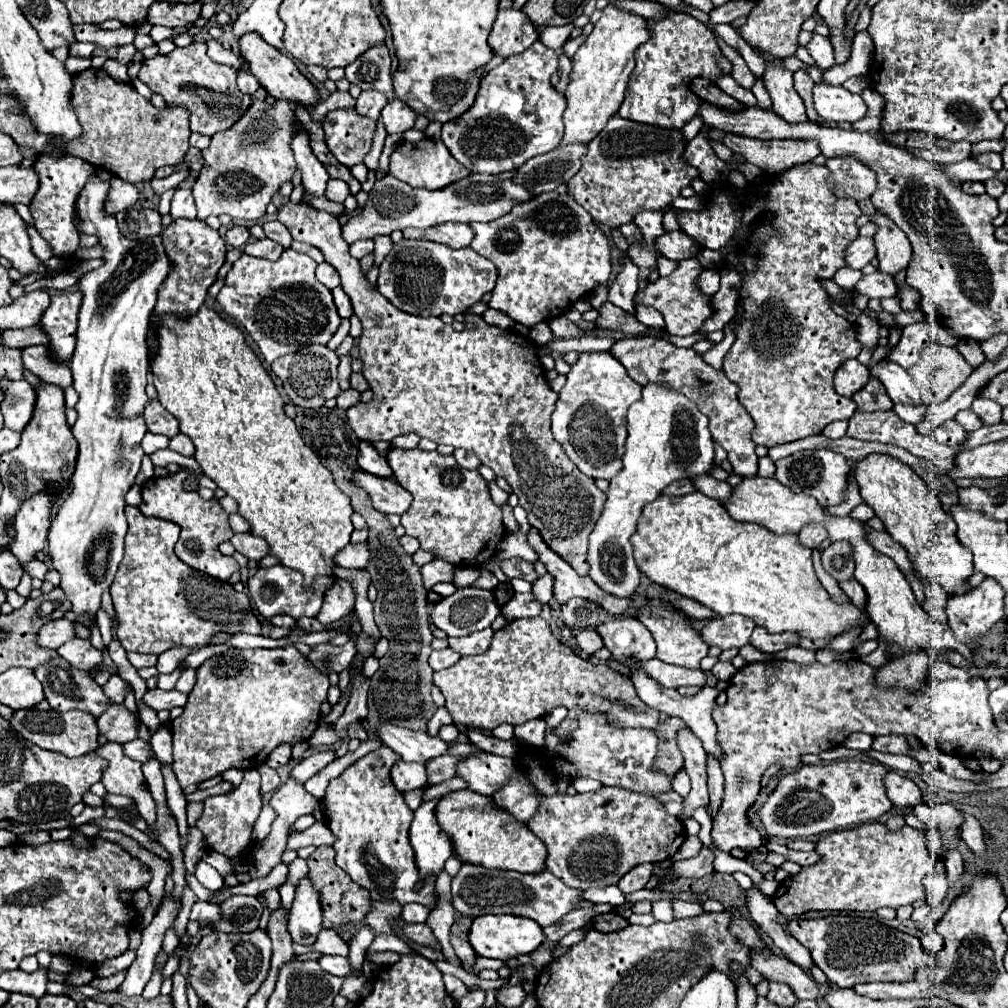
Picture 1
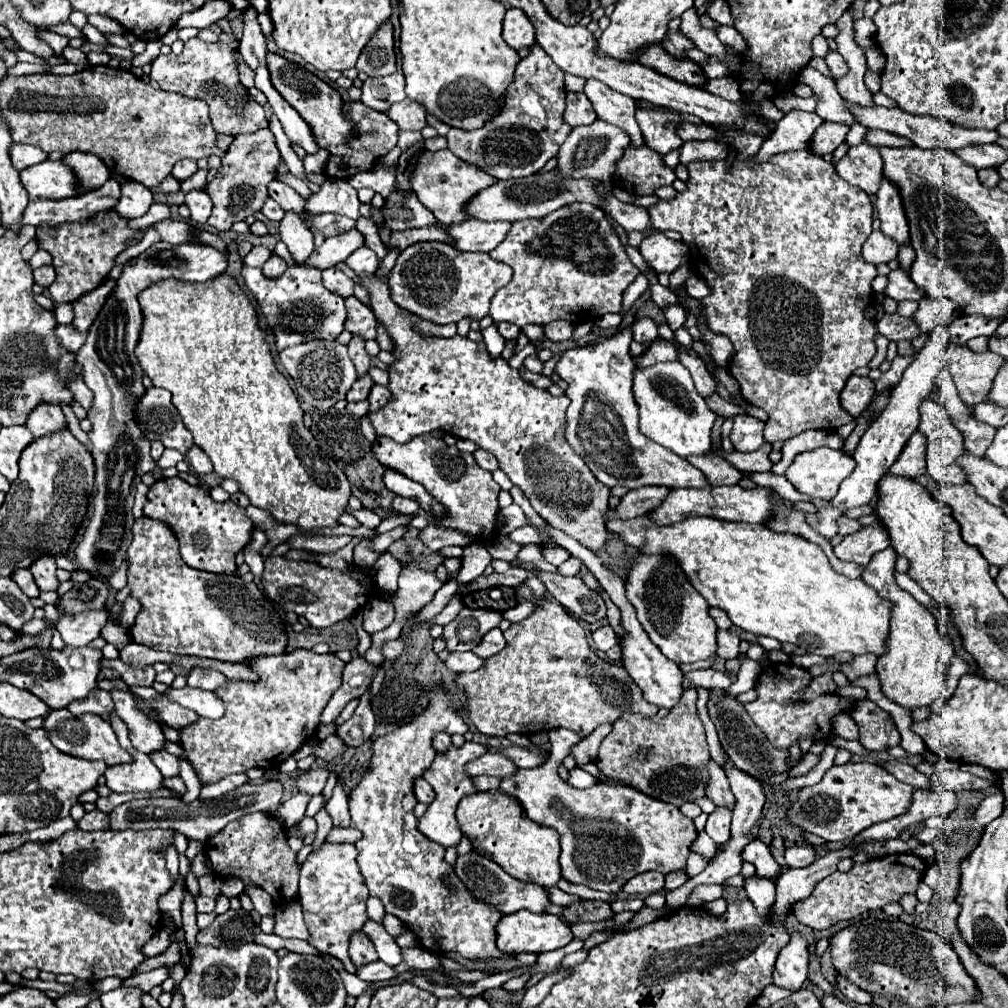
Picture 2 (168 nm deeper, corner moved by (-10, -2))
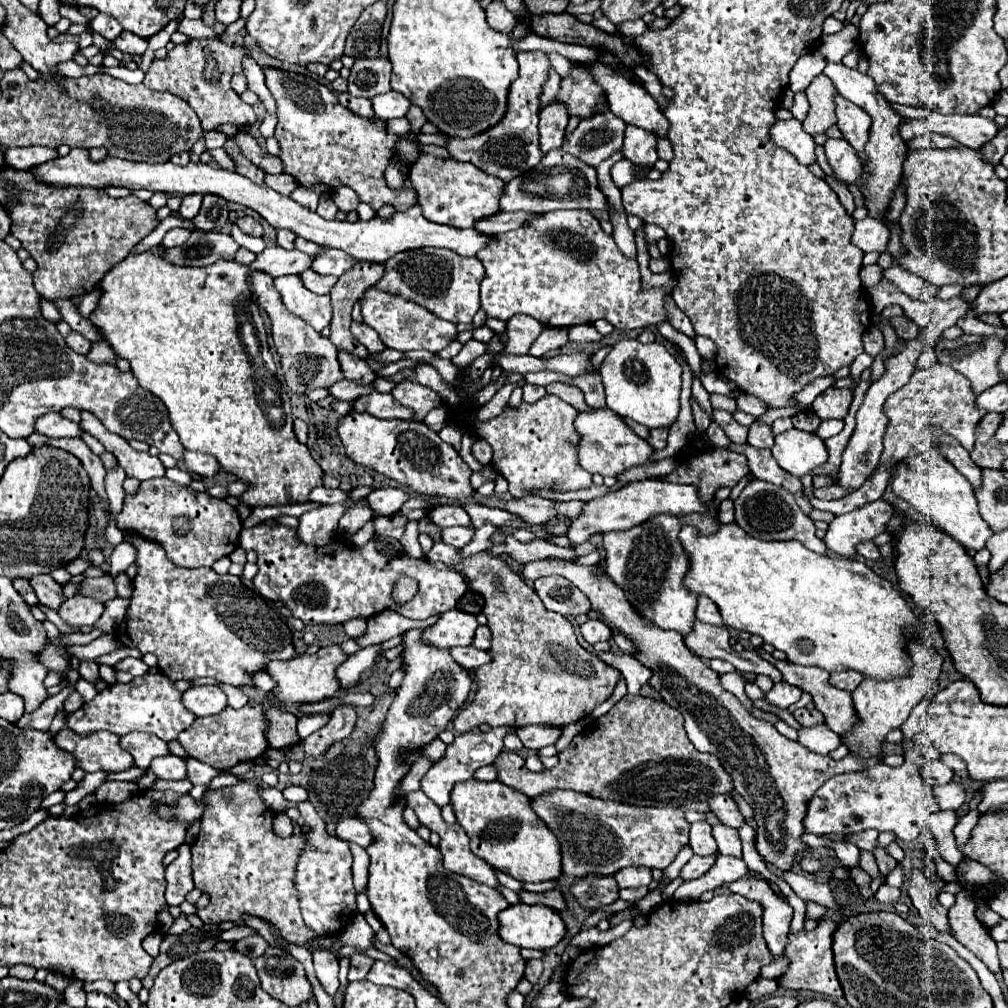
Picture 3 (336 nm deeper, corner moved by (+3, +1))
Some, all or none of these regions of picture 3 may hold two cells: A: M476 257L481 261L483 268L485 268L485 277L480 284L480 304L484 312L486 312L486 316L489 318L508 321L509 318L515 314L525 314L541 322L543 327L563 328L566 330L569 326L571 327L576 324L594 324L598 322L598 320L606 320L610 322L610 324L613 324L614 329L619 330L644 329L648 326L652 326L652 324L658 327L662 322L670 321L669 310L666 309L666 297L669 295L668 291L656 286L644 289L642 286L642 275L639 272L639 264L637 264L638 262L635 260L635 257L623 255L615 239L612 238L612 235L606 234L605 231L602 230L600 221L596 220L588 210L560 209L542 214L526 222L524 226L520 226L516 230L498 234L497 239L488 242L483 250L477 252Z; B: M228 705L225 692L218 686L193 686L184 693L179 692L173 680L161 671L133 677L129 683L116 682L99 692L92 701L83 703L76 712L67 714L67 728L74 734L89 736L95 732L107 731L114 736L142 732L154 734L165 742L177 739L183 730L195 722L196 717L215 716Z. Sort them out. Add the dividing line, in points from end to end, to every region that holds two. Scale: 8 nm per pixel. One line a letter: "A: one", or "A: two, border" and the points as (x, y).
A: one
B: two, border (183, 693), (181, 697), (182, 703), (196, 716)

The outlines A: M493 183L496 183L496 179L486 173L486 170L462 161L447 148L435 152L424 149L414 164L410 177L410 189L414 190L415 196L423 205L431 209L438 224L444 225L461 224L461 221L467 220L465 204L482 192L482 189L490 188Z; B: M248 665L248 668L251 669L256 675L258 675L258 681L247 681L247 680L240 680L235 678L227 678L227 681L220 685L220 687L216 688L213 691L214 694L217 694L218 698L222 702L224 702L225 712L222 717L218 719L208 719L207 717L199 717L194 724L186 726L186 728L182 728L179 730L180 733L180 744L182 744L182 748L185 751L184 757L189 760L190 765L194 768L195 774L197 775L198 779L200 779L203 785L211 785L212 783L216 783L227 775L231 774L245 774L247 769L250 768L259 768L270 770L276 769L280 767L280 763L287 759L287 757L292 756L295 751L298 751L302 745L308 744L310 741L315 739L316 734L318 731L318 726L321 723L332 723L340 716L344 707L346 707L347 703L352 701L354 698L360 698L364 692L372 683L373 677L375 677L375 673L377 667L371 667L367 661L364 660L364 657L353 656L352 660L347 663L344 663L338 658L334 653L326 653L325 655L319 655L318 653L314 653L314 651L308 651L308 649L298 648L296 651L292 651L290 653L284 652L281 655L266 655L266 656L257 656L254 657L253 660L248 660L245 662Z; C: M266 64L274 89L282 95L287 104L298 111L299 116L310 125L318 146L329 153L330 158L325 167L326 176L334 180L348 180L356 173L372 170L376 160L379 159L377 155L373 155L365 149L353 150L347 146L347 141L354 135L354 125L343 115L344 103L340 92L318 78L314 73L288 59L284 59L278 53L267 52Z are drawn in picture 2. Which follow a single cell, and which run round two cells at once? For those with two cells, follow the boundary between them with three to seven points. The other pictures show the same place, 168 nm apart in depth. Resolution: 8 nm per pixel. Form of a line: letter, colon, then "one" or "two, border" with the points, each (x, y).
A: one
B: two, border (345, 663), (341, 683), (333, 691), (325, 704), (320, 716), (321, 722)
C: one

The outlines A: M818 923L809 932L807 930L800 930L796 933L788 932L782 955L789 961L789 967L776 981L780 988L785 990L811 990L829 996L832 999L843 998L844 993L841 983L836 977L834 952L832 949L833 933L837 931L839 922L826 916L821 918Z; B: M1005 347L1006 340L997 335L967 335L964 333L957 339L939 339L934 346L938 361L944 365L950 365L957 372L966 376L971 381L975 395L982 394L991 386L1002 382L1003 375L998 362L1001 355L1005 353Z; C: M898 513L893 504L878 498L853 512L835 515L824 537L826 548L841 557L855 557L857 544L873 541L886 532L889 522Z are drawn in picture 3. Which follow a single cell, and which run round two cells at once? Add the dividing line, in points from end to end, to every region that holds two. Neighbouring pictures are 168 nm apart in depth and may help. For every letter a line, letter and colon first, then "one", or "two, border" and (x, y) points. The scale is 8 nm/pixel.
A: one
B: one
C: one

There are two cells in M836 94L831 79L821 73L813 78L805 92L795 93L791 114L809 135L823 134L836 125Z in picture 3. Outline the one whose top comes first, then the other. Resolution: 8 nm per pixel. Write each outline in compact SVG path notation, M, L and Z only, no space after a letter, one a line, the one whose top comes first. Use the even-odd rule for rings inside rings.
M821 73L819 76L815 76L804 94L809 102L809 112L802 126L809 135L823 134L831 126L836 125L834 99L838 93L827 75Z
M804 92L795 93L793 106L791 107L791 114L798 122L803 123L809 112L809 102Z

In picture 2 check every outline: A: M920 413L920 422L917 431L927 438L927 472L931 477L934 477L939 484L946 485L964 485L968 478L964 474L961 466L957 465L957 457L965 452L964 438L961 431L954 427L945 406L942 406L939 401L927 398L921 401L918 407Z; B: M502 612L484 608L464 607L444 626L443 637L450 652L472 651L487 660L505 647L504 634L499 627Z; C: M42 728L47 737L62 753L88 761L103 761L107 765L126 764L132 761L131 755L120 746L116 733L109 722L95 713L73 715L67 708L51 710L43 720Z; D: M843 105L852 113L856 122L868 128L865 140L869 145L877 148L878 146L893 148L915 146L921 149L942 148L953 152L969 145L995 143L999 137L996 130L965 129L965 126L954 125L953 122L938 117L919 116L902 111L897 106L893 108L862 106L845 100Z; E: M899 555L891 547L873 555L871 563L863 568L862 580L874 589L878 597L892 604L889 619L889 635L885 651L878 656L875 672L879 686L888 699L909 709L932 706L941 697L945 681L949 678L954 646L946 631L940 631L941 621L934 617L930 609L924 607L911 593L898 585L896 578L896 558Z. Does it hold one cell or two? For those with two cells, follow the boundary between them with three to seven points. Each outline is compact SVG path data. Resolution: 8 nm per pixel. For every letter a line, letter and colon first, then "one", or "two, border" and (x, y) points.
A: one
B: two, border (497, 627), (491, 628), (472, 650)
C: one
D: two, border (868, 130), (870, 128), (880, 129), (907, 136), (914, 145)
E: one

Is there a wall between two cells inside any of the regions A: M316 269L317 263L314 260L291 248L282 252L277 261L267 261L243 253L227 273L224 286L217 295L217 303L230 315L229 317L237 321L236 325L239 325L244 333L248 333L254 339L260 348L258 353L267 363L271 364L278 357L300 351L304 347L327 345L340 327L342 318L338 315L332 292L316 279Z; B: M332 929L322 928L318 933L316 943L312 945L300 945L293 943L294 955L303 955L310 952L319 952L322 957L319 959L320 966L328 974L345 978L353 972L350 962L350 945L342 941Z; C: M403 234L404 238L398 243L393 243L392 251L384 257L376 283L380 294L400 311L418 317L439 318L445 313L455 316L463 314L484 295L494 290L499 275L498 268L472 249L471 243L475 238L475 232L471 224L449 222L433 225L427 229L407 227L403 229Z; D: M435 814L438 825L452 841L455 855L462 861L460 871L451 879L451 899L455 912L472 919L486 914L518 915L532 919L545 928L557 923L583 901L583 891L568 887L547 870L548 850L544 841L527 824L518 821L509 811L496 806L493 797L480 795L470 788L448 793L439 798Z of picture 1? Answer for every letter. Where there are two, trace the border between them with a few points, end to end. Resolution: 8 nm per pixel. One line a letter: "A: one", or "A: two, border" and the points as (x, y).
A: one
B: two, border (322, 956), (324, 954), (349, 956)
C: two, border (404, 238), (433, 240), (453, 249), (470, 246)
D: two, border (462, 862), (481, 864), (488, 868), (516, 870), (522, 873), (536, 873), (547, 870)

